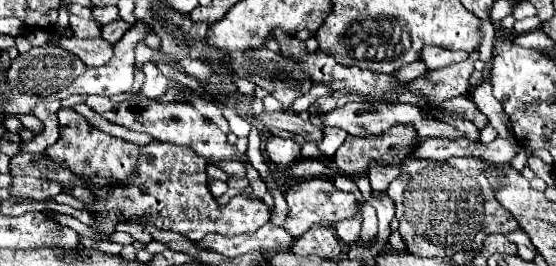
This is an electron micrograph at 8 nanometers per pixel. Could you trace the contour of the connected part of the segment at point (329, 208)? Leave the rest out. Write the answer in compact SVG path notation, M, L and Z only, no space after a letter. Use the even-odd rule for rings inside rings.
M318 178L292 184L288 194L286 194L286 202L288 202L288 214L286 214L286 220L284 220L284 230L292 238L302 236L316 222L322 222L326 226L334 226L338 220L350 218L356 212L356 204L358 204L352 194L340 192L332 182L324 182L324 180L318 180Z

